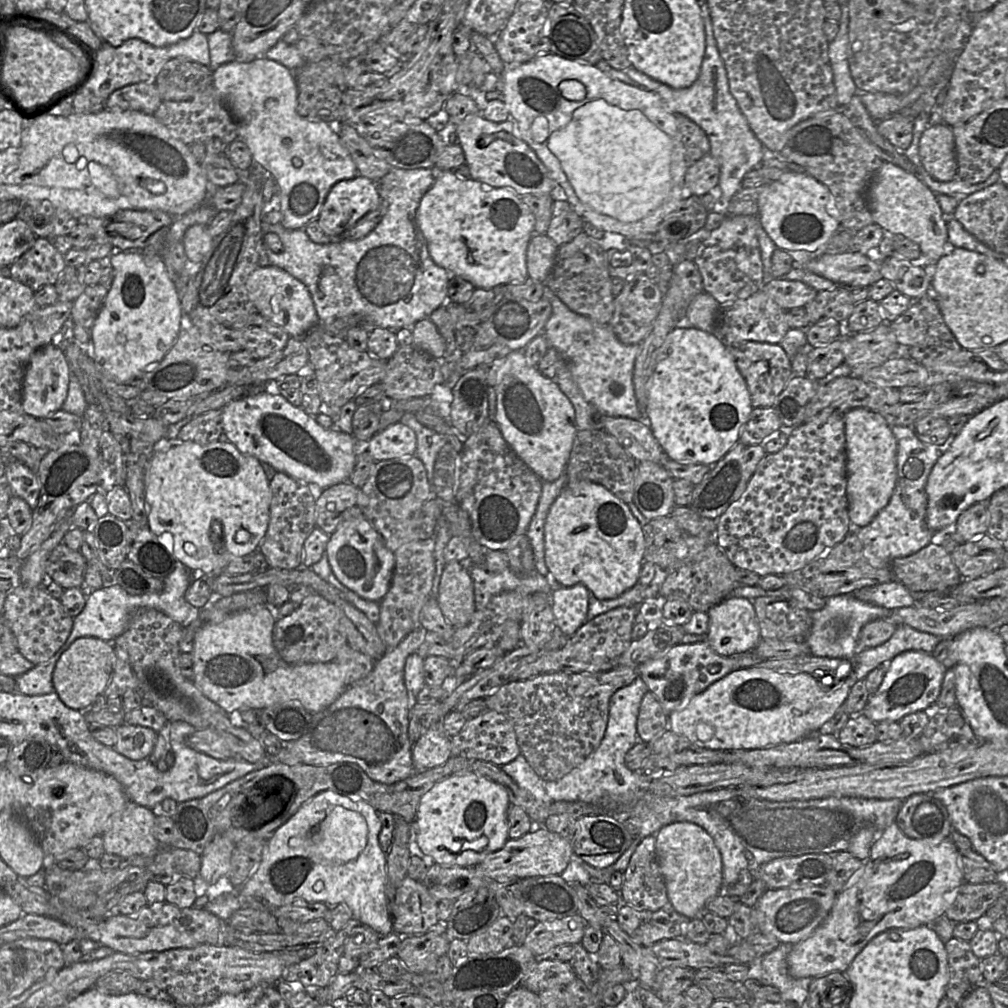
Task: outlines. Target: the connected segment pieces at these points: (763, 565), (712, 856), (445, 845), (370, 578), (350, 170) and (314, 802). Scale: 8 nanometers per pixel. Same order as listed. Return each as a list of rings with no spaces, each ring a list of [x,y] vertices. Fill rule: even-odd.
[[[833,413],[827,418],[809,418],[788,430],[785,446],[775,453],[766,453],[758,463],[753,475],[739,499],[734,501],[717,519],[717,527],[714,534],[714,542],[725,553],[731,563],[738,569],[746,569],[755,572],[760,577],[769,574],[786,575],[803,568],[817,557],[840,543],[852,529],[852,523],[848,516],[848,501],[846,495],[846,455],[845,455],[845,431],[843,414]]]
[[[674,822],[655,833],[655,852],[674,910],[689,919],[700,917],[707,902],[722,893],[722,858],[713,839],[695,823]]]
[[[474,772],[450,775],[422,796],[412,826],[416,843],[436,864],[474,867],[509,839],[509,804],[506,790],[482,775]]]
[[[365,517],[343,521],[330,535],[325,553],[333,573],[344,586],[371,601],[380,602],[386,595],[394,572],[395,553],[387,548],[381,535]]]
[[[264,56],[251,61],[235,59],[213,71],[213,85],[237,124],[237,139],[246,143],[253,161],[269,171],[277,181],[282,213],[280,223],[285,228],[304,228],[310,220],[318,218],[326,196],[336,182],[360,175],[349,151],[328,122],[308,121],[299,116],[296,111],[298,84],[294,72],[283,64]]]
[[[331,790],[322,791],[303,803],[297,812],[270,836],[264,847],[259,866],[243,885],[237,887],[237,890],[239,890],[239,894],[243,898],[260,899],[264,901],[268,907],[287,906],[296,900],[304,900],[306,902],[321,902],[326,904],[328,907],[346,904],[351,909],[354,920],[359,921],[362,925],[371,927],[382,937],[387,936],[393,932],[393,925],[386,896],[387,853],[382,850],[379,843],[379,834],[381,828],[382,824],[379,818],[379,812],[369,803],[363,800],[352,800],[349,797],[342,796]]]

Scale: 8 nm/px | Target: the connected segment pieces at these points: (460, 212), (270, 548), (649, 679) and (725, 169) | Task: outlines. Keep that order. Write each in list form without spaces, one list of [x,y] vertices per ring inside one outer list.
[[[434,167],[434,172],[435,182],[417,209],[417,223],[432,260],[451,275],[467,279],[475,288],[493,289],[512,282],[523,283],[528,278],[527,249],[535,226],[535,216],[530,208],[512,189],[493,187],[475,179],[461,180],[451,170]]]
[[[277,472],[270,481],[271,505],[270,505],[270,521],[266,535],[264,536],[259,549],[266,557],[272,568],[278,569],[297,569],[306,568],[302,566],[304,542],[316,528],[315,503],[316,499],[312,495],[309,486],[303,482],[299,482],[291,476]]]
[[[707,641],[691,644],[678,643],[663,656],[650,659],[638,666],[638,675],[660,702],[668,716],[674,711],[682,710],[698,693],[704,691],[715,681],[730,672],[757,666],[762,658],[754,651],[735,653],[730,656],[717,654]]]
[[[707,1],[700,3],[700,8],[706,35],[705,53],[699,76],[690,87],[681,89],[672,88],[650,78],[631,65],[624,72],[629,78],[646,90],[658,94],[668,111],[673,114],[680,113],[685,115],[705,131],[710,142],[710,153],[717,159],[720,166],[719,182],[716,185],[720,191],[720,200],[708,212],[704,225],[704,230],[711,232],[720,226],[728,214],[729,201],[742,188],[741,183],[744,175],[764,160],[763,153],[766,147],[764,147],[752,131],[736,99],[730,92],[725,65],[719,54],[714,37]]]

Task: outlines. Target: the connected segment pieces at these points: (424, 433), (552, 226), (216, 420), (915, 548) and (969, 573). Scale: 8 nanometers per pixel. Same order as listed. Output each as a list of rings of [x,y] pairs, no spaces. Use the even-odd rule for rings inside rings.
[[[404,413],[400,423],[407,425],[416,434],[417,449],[414,456],[424,464],[427,478],[432,488],[435,460],[441,448],[447,443],[447,438],[422,425],[416,419],[414,413]]]
[[[554,201],[552,217],[546,231],[557,246],[573,240],[582,232],[584,220],[573,210],[568,201]]]
[[[220,409],[208,411],[192,419],[182,427],[177,439],[207,445],[219,441],[222,434],[222,409]]]
[[[893,426],[891,430],[897,440],[897,480],[893,494],[888,504],[864,527],[856,527],[856,534],[863,545],[866,559],[875,568],[890,567],[891,561],[895,558],[912,555],[928,545],[935,531],[930,529],[926,523],[927,494],[925,486],[928,476],[944,453],[946,446],[928,444],[921,441],[911,426]]]
[[[984,533],[959,544],[950,554],[962,579],[975,579],[1004,567],[1006,551],[1000,541]]]

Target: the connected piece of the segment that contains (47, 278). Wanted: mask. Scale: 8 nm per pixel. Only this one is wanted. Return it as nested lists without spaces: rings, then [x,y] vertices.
[[[37,237],[35,244],[10,266],[10,277],[36,291],[44,285],[54,285],[65,268],[64,255],[55,248],[52,239]]]

